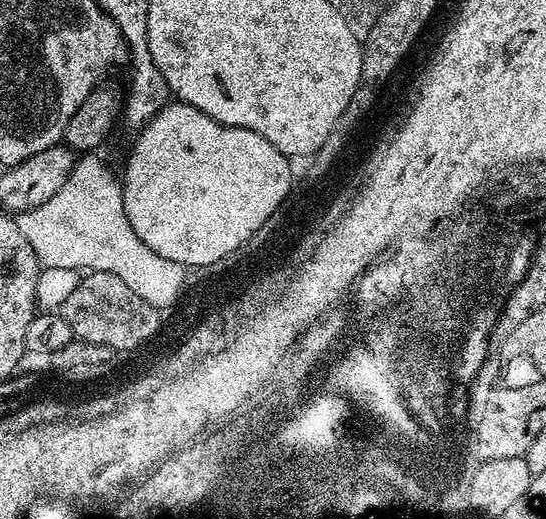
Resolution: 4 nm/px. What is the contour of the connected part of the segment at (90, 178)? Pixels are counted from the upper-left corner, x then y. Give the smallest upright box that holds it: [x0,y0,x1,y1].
[16,154,186,307]

